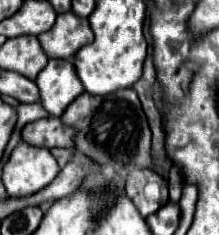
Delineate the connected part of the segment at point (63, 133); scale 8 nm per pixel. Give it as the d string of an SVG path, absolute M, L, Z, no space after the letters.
M45 117L33 123L27 123L21 131L25 143L33 147L73 147L73 129L63 125L57 117Z

